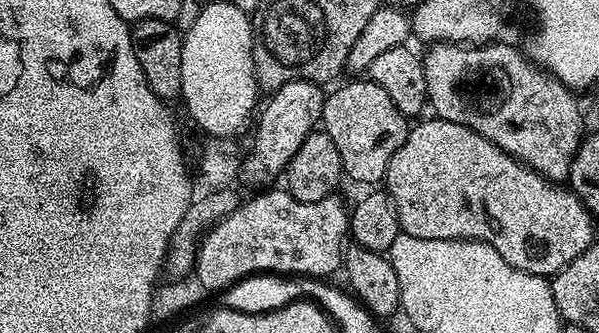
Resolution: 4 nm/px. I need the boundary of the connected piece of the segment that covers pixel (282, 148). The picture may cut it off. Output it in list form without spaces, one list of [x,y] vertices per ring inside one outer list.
[[[292,80],[271,93],[255,120],[257,133],[253,136],[249,157],[245,156],[243,160],[243,180],[245,178],[249,184],[261,184],[257,186],[269,186],[276,176],[278,179],[284,173],[291,158],[295,158],[295,150],[303,146],[303,138],[318,127],[326,95],[322,85],[310,80]]]

